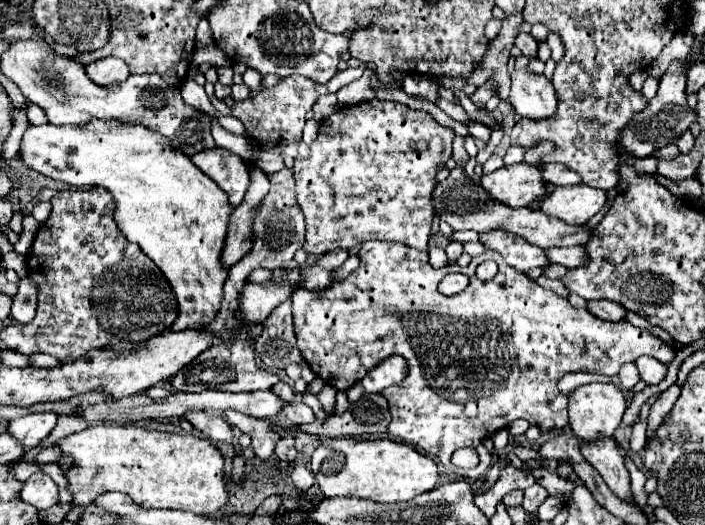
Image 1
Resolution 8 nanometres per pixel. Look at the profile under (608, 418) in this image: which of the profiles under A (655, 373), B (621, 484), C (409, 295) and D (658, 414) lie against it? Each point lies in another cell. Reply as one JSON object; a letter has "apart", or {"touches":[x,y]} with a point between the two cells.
{"A":"apart","B":{"touches":[596,437]},"C":{"touches":[567,412]},"D":"apart"}

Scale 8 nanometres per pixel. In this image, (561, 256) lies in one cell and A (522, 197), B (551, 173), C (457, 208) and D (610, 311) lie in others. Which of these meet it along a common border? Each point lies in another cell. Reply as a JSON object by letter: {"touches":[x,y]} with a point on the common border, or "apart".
{"A":"apart","B":"apart","C":{"touches":[563,246]},"D":"apart"}

